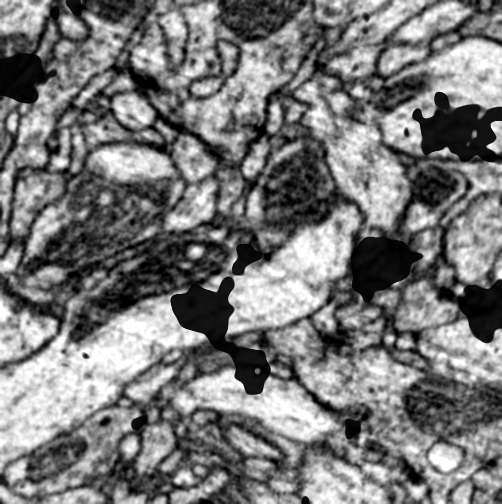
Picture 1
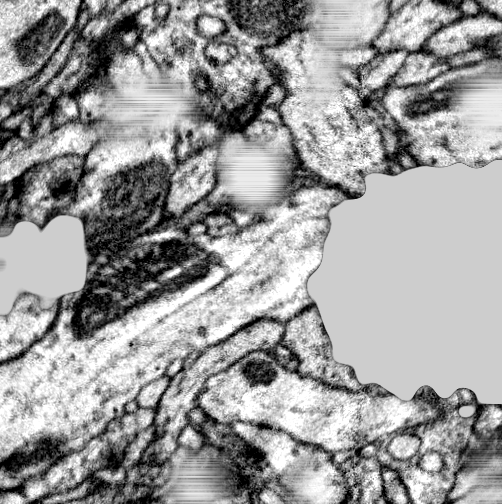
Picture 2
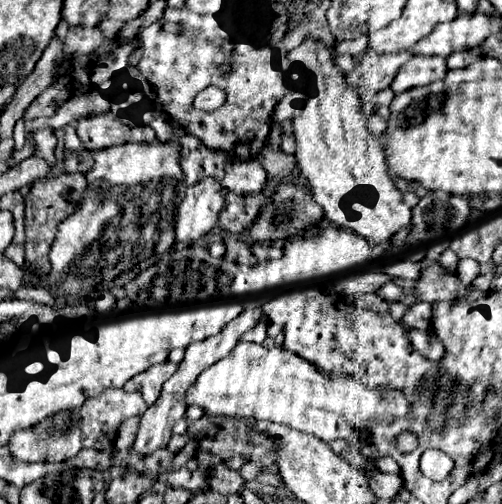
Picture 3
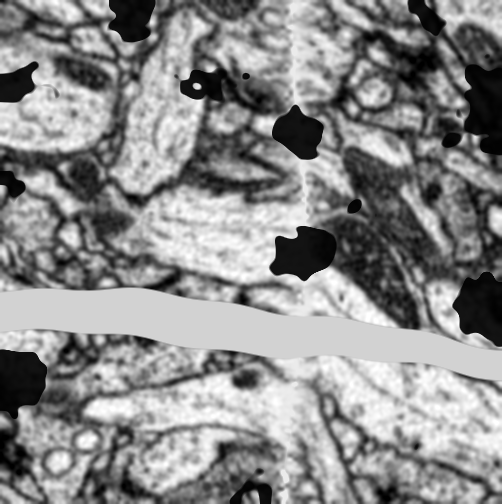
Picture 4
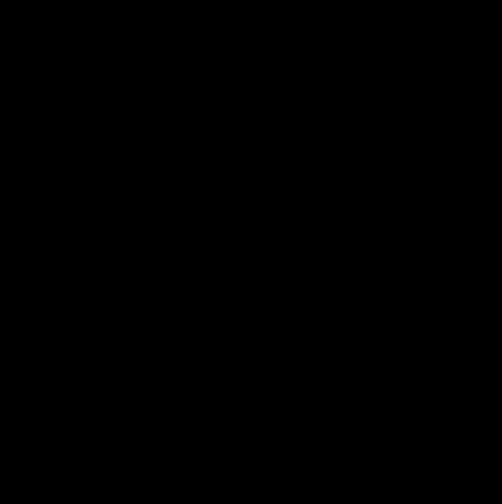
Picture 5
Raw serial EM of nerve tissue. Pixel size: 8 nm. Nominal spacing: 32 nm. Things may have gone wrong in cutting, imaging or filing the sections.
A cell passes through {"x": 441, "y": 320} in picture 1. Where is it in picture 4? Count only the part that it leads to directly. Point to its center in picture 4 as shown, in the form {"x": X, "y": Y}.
{"x": 74, "y": 275}

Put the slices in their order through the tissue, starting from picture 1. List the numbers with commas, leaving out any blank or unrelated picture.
1, 3, 4, 2

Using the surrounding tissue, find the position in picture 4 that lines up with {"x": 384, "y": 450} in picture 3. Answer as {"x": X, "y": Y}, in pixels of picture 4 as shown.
{"x": 107, "y": 444}

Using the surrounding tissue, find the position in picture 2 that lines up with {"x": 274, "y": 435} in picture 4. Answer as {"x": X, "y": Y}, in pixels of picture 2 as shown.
{"x": 229, "y": 415}

